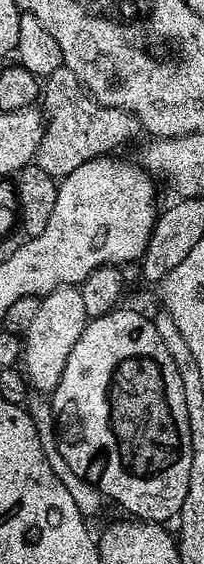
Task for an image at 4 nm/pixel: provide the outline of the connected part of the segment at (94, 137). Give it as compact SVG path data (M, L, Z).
M66 66L56 68L44 79L44 114L48 121L42 132L42 143L36 153L34 162L48 172L55 180L68 177L73 170L80 168L93 158L113 155L125 142L133 140L140 134L136 116L120 108L108 108L100 104L76 80L76 76Z

